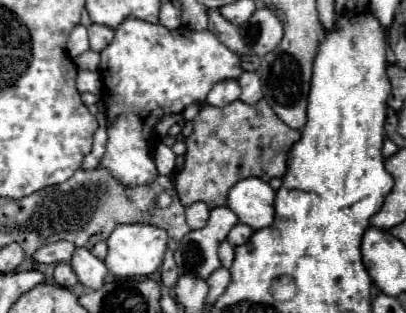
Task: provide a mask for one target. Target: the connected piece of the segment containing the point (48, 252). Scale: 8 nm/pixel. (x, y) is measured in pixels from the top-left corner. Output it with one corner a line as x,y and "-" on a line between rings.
57,241
57,243
49,243
49,245
43,245
41,249
37,249
31,255
31,259
35,263
45,263
45,265
49,265
49,263
53,263
53,265
57,265
57,263
69,263
69,259
73,255
73,249
75,249
73,243
69,243
69,241

